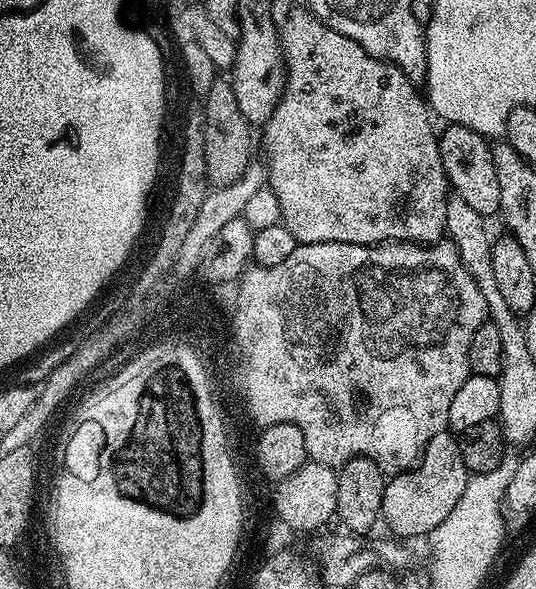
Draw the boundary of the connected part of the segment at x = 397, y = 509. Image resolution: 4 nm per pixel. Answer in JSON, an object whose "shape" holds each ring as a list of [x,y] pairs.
{"shape":[[[448,431],[434,435],[416,468],[395,474],[385,484],[380,508],[383,524],[388,524],[389,531],[400,537],[427,538],[454,511],[458,499],[462,499],[462,491],[466,491],[469,476],[466,463],[462,463],[459,440]]]}

